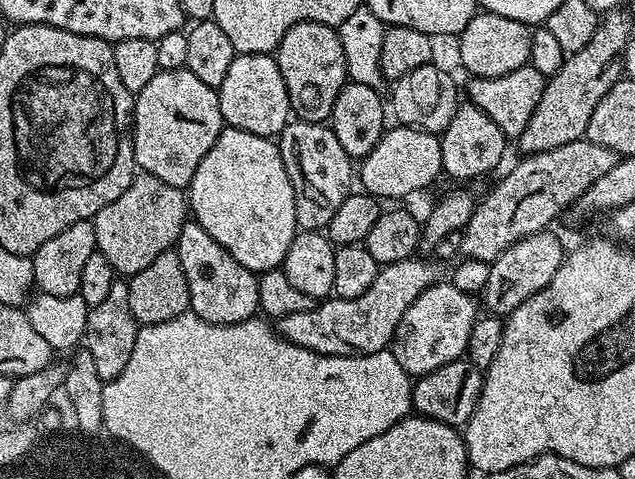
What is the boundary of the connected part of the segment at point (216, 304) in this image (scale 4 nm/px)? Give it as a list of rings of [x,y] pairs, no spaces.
[[[187,219],[178,236],[176,246],[180,255],[180,267],[184,267],[184,279],[188,279],[190,296],[189,312],[200,319],[217,325],[235,325],[248,321],[259,312],[258,277],[248,267],[236,263],[204,227],[193,219]]]

